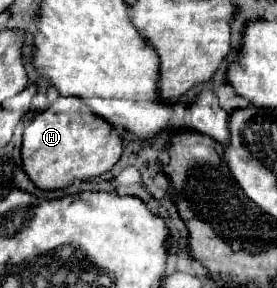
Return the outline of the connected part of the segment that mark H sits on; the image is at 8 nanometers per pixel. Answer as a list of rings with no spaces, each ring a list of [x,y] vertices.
[[[60,97],[48,109],[38,113],[24,129],[22,169],[42,191],[58,191],[72,181],[98,177],[114,167],[122,155],[122,135],[96,117],[80,99]]]

